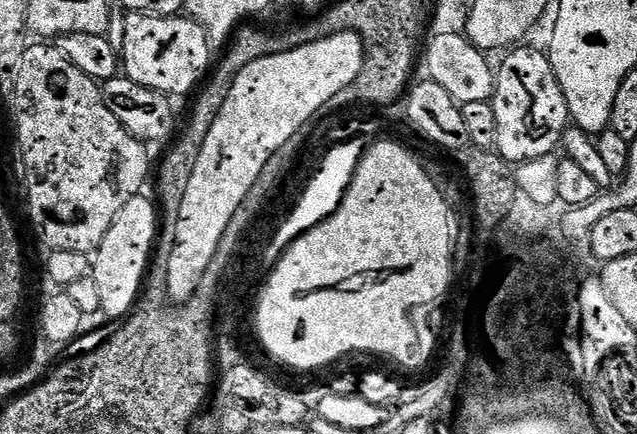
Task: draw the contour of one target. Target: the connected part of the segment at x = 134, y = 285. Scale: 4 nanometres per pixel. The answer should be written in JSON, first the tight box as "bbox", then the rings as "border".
{"bbox":[93,193,157,320],"border":[[[143,193],[134,195],[121,209],[121,213],[117,213],[109,233],[105,233],[105,241],[101,241],[93,255],[93,278],[100,294],[99,310],[111,319],[122,320],[136,306],[144,290],[145,276],[157,242],[157,207],[145,196]]]}

